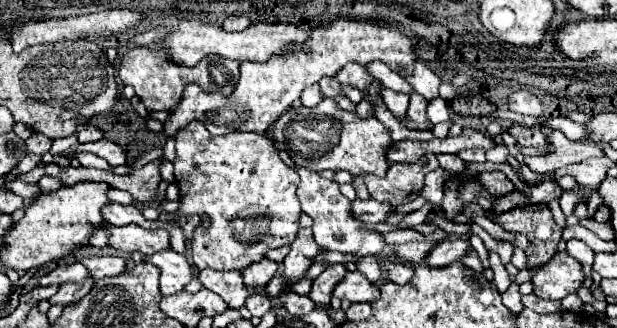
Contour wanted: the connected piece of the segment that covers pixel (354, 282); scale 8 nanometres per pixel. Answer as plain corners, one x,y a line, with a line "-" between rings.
353,271
353,273
345,273
343,281
335,287
333,295
339,299
347,299
351,303
371,303
379,299
379,287
373,285
359,271

